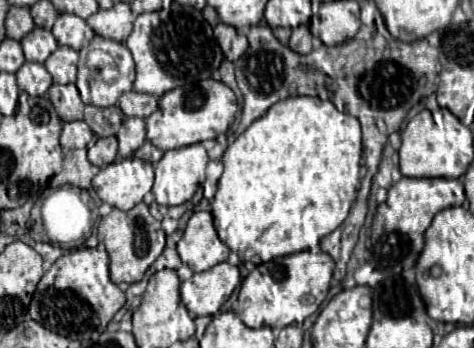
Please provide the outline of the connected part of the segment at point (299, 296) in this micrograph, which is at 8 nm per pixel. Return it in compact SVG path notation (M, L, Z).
M299 251L293 255L277 257L269 263L257 265L243 281L239 289L239 315L247 327L271 327L283 329L287 325L303 325L303 321L313 315L325 301L333 277L335 261L327 253Z

